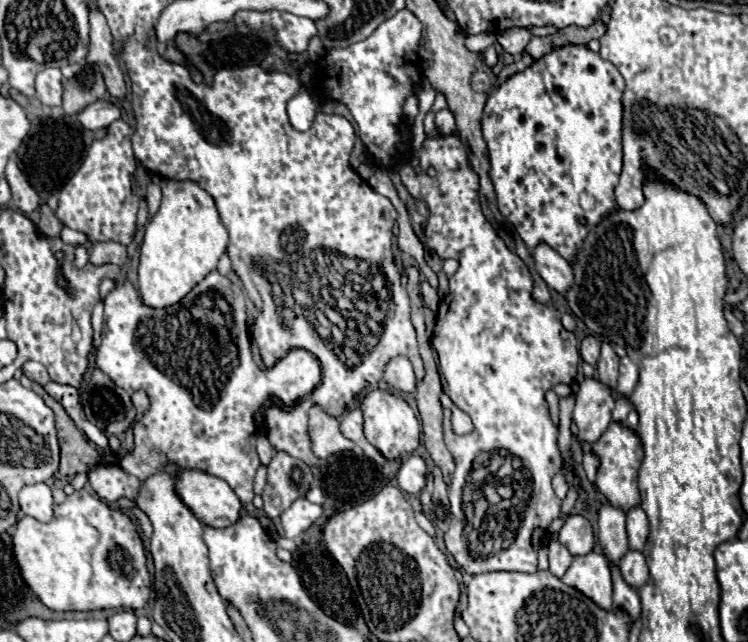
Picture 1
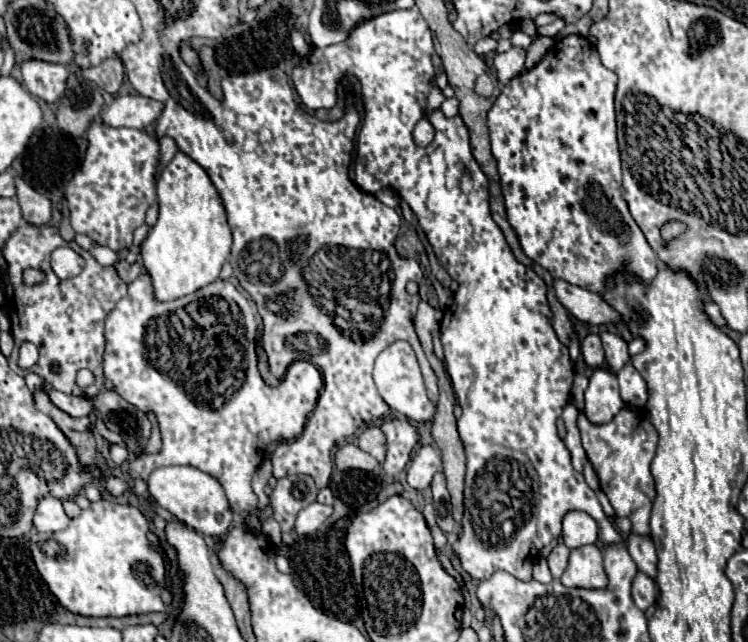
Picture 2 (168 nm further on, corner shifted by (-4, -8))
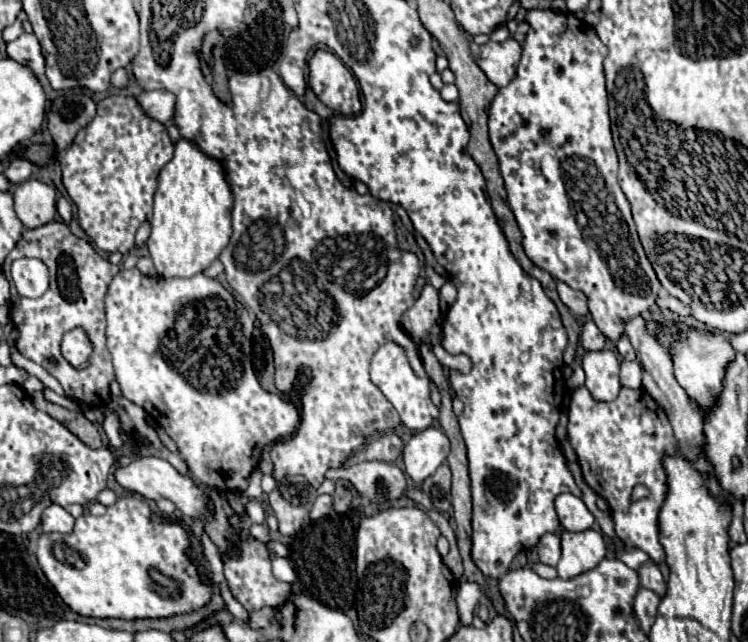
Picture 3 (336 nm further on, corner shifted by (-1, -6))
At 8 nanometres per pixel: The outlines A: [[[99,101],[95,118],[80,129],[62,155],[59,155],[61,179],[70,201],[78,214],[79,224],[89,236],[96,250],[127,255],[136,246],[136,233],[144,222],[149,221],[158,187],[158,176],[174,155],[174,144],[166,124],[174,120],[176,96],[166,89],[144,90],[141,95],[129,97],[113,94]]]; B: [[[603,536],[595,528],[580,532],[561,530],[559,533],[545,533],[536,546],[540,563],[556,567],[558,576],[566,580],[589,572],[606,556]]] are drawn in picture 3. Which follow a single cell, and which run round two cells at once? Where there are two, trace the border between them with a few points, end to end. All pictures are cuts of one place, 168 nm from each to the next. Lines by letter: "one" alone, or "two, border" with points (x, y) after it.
A: two, border (138, 97), (137, 102), (144, 111), (149, 116), (165, 124)
B: two, border (559, 533), (560, 556), (556, 566)

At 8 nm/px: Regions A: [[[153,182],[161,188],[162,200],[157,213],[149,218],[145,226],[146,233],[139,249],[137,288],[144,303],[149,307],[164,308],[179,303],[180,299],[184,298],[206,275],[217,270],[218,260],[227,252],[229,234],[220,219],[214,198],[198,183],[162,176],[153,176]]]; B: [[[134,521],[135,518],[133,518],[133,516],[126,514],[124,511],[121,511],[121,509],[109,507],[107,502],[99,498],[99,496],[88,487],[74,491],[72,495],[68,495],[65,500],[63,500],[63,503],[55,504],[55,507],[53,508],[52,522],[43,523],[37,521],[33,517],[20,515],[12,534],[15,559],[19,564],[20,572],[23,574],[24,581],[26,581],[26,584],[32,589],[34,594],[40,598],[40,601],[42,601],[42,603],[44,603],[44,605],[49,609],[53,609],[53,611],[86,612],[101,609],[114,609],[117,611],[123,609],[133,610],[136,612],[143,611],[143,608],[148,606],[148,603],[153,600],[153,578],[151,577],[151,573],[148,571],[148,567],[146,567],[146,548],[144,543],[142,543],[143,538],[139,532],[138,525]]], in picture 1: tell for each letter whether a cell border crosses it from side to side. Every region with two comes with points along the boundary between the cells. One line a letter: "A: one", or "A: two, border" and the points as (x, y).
A: one
B: one

